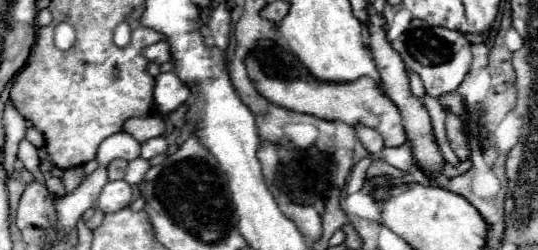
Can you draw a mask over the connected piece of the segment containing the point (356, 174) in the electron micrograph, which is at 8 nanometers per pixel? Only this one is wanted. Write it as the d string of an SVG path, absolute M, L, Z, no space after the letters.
M367 156L360 160L353 168L351 177L346 186L346 193L351 194L359 191L366 179L366 171L371 164L371 156Z

